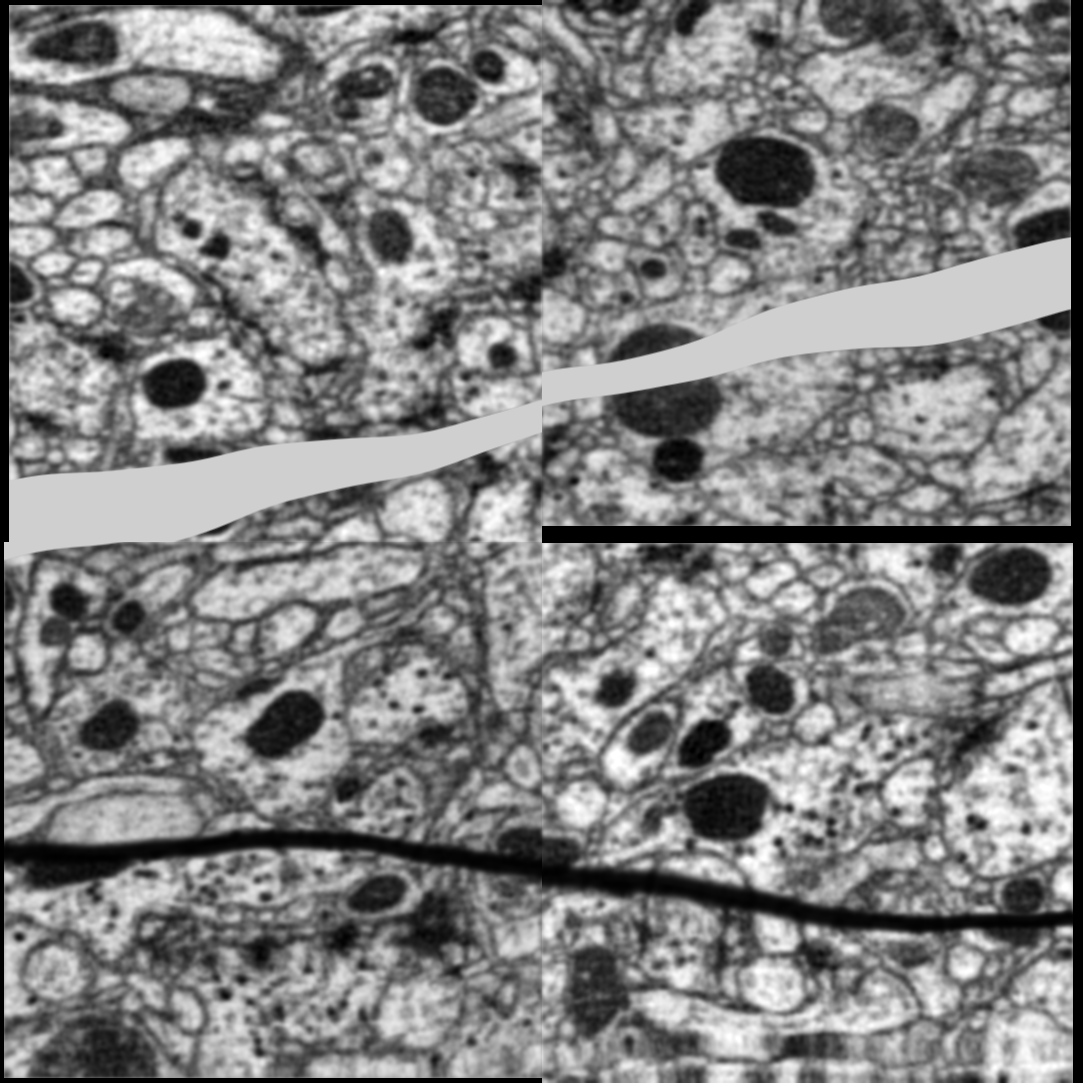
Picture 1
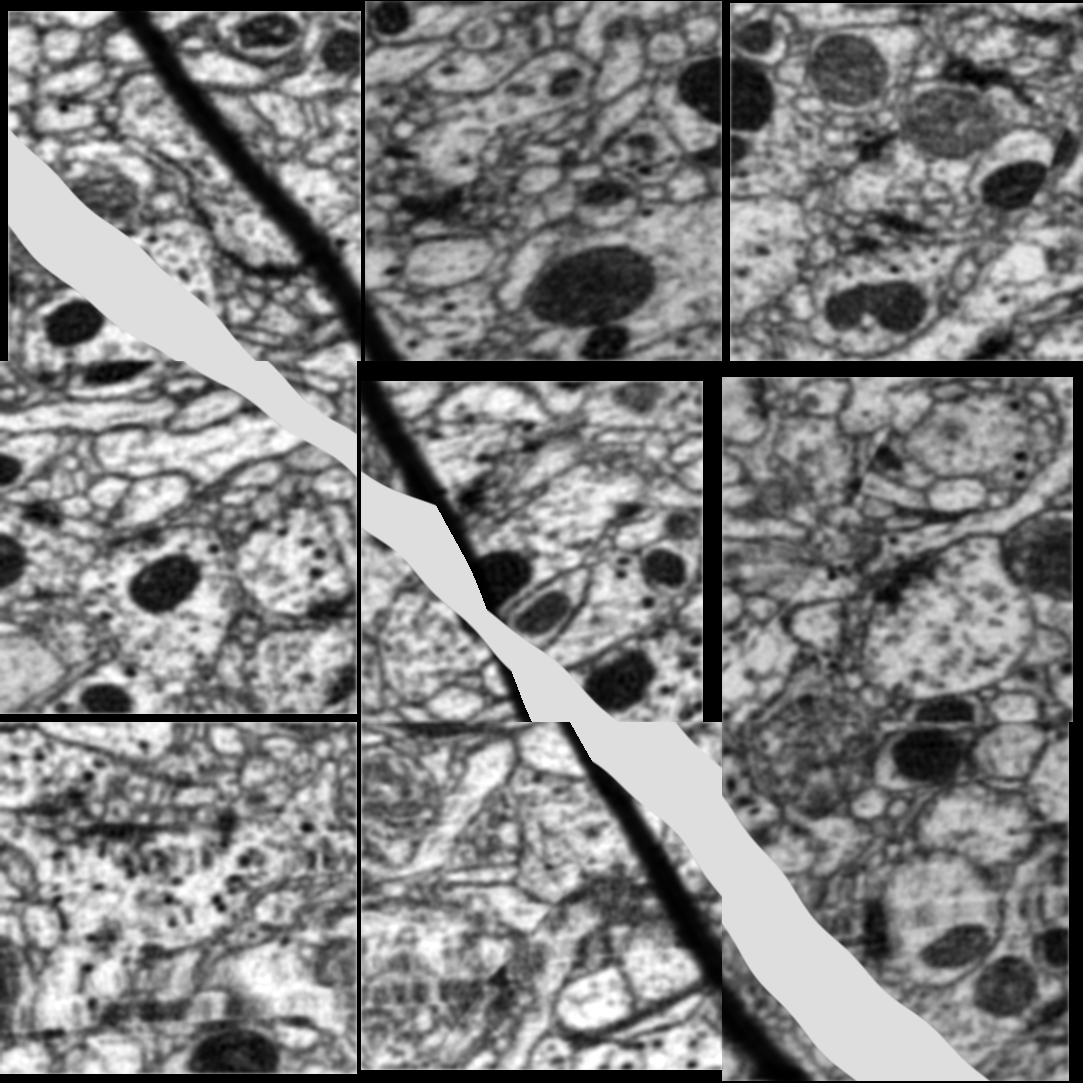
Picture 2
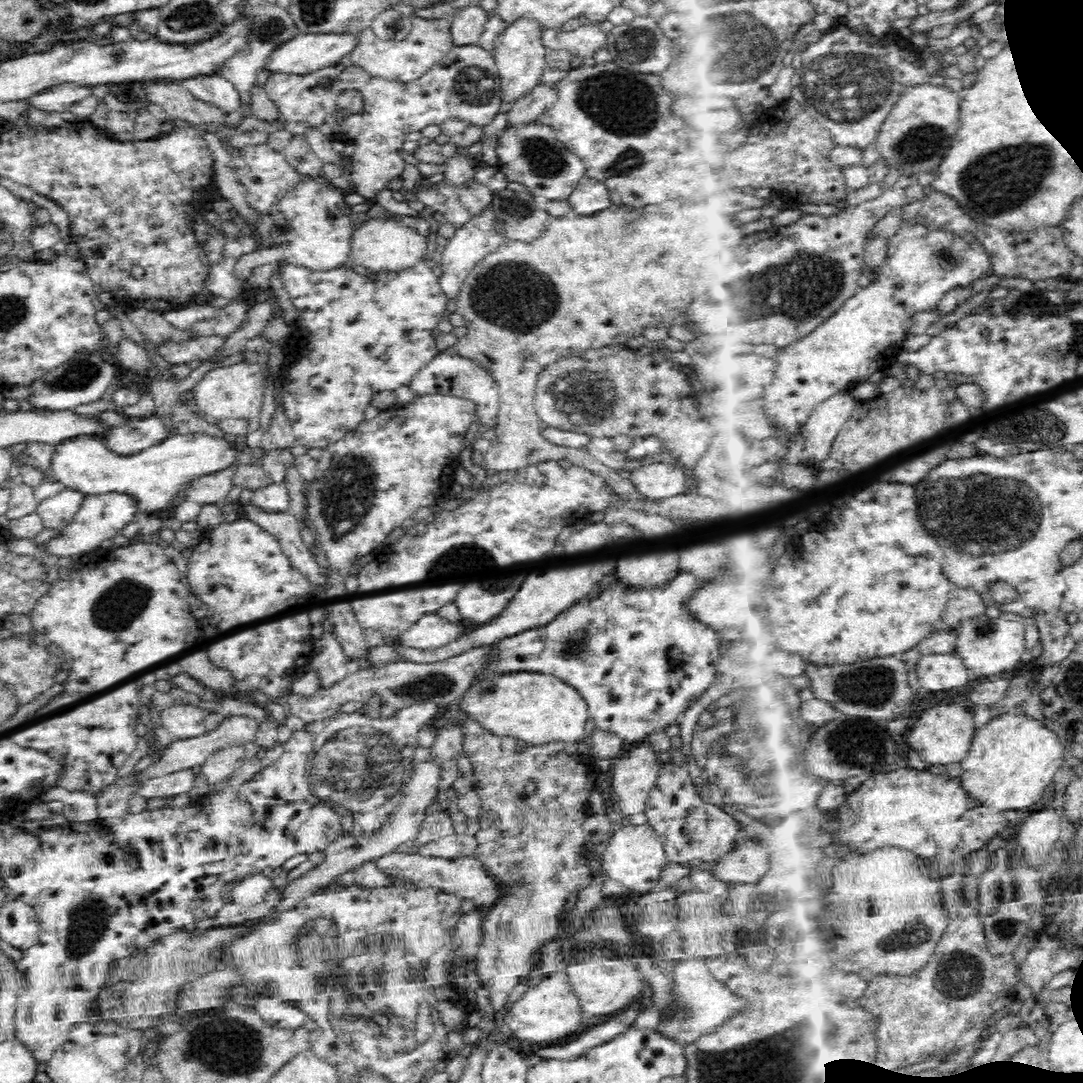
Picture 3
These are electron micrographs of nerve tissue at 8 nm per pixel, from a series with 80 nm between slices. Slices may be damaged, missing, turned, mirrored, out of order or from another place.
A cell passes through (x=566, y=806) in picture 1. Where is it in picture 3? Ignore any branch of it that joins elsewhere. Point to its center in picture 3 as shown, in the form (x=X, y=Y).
(x=432, y=632)

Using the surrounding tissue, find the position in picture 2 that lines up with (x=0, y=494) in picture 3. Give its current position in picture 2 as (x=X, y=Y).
(x=42, y=478)

